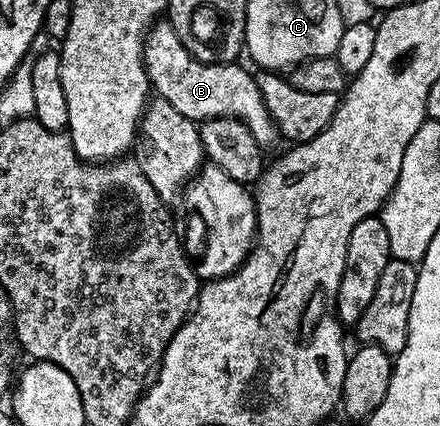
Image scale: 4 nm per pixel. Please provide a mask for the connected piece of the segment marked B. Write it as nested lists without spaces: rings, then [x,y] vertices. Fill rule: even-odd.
[[[158,20],[150,26],[145,34],[143,48],[143,64],[149,77],[149,85],[156,97],[167,100],[183,116],[192,122],[203,123],[209,118],[238,118],[245,122],[260,144],[262,151],[270,152],[277,145],[282,145],[283,139],[277,126],[263,104],[263,98],[257,87],[256,77],[241,67],[241,64],[224,62],[200,62],[187,52],[183,40],[179,40],[179,32],[167,20]]]

